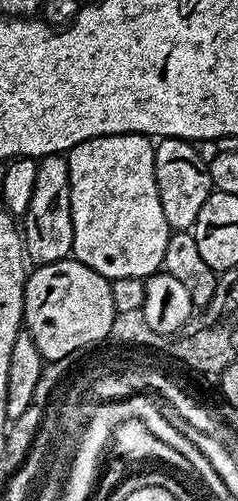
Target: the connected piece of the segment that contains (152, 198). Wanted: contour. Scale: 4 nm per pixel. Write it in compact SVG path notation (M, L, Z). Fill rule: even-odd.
M106 135L81 141L65 155L69 165L69 185L71 186L71 208L73 209L73 252L74 258L80 259L89 269L101 273L106 279L133 277L146 280L162 268L165 257L165 245L171 236L171 227L165 221L165 213L161 213L161 197L157 193L155 180L155 143L146 135Z

